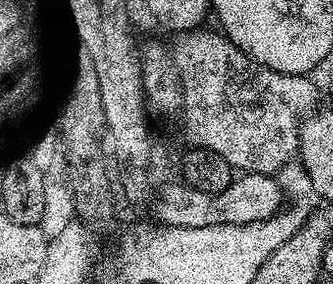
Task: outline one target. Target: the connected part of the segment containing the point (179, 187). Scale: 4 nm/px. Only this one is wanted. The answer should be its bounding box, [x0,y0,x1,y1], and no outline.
[154,172,284,228]

